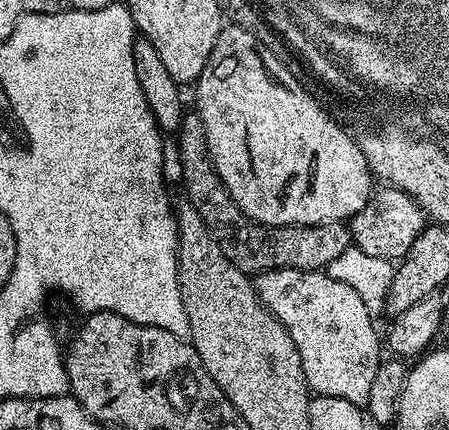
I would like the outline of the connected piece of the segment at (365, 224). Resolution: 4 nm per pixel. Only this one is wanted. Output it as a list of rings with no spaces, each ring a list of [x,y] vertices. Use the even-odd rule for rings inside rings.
[[[389,185],[381,189],[383,191],[375,190],[364,205],[364,209],[360,209],[360,213],[356,213],[348,220],[350,237],[353,246],[368,253],[368,257],[401,261],[405,259],[412,243],[420,237],[428,220],[412,197]]]

